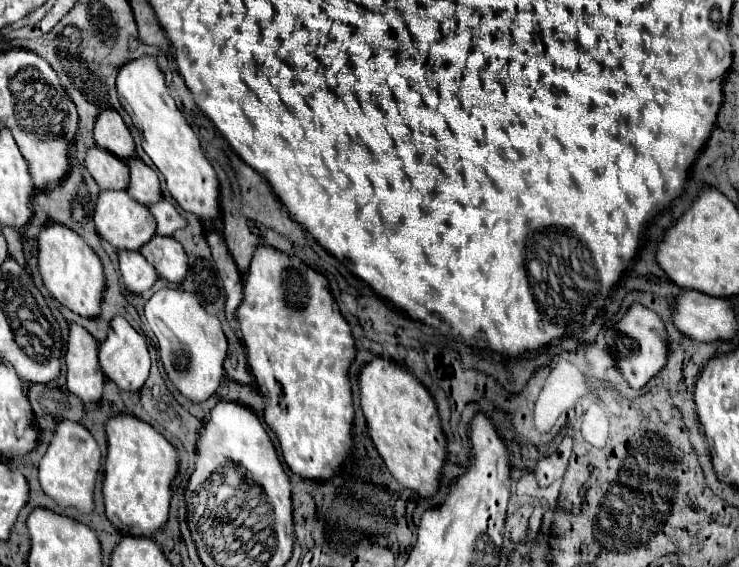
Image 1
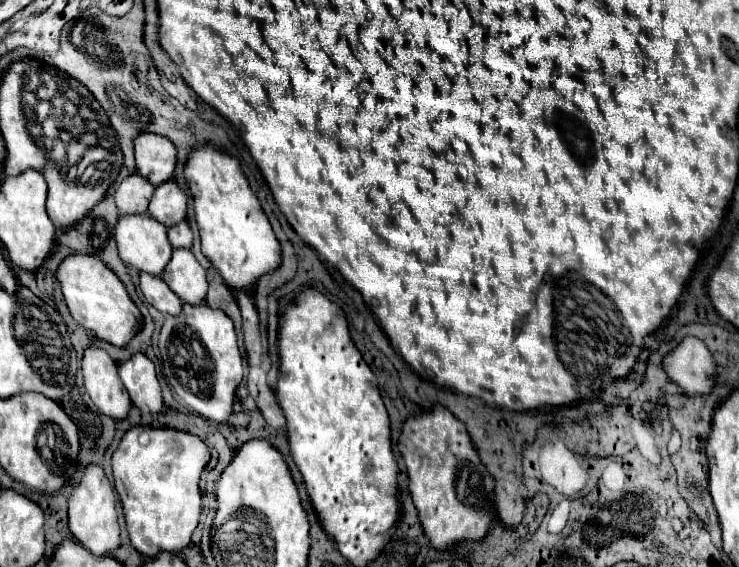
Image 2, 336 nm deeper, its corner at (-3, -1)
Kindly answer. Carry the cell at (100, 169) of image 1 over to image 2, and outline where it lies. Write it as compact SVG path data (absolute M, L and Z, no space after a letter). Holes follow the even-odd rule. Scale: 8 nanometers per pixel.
M138 173L128 175L114 191L114 201L118 205L120 215L146 213L152 191L154 191L154 187L150 185L150 181L146 181L146 177L140 177Z

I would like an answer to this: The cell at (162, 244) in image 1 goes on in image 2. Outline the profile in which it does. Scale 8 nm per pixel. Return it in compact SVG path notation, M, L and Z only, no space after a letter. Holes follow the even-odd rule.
M190 249L172 251L172 259L162 271L162 279L182 301L190 305L200 305L206 297L206 271Z

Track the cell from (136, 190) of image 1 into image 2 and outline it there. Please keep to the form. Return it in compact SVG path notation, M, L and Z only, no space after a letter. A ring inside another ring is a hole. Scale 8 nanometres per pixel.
M172 179L164 181L154 189L148 211L166 227L176 225L186 217L186 195Z

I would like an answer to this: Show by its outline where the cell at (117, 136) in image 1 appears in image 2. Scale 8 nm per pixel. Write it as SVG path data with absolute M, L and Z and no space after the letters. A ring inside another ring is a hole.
M140 133L134 137L136 171L152 185L168 181L176 165L176 147L170 139L158 133Z

